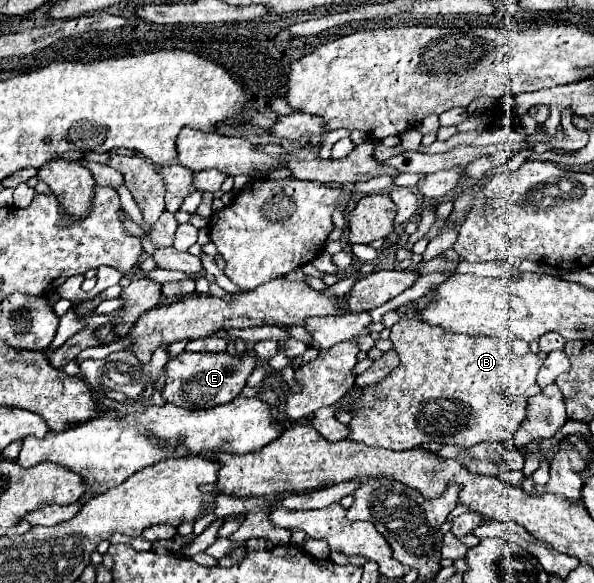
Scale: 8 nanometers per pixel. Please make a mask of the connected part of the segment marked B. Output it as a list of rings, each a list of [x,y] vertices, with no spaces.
[[[431,288],[393,324],[389,340],[401,356],[401,366],[379,386],[363,390],[363,408],[353,412],[349,424],[351,440],[387,450],[411,450],[425,442],[473,446],[479,442],[505,442],[527,418],[527,400],[541,392],[535,376],[543,359],[530,350],[525,340],[453,334],[441,326],[425,324],[421,312],[433,296],[435,290]]]

